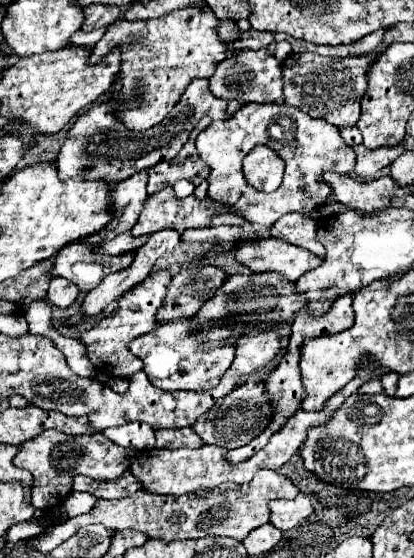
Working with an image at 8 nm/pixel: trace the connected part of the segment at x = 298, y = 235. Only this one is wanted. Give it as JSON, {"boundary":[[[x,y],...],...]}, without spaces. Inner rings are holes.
{"boundary":[[[289,213],[281,217],[273,227],[271,227],[271,237],[279,237],[283,241],[291,241],[293,245],[299,245],[307,251],[313,251],[321,259],[325,257],[325,249],[317,241],[317,223],[311,219],[305,219],[299,213]],[[301,241],[301,243],[299,243]]]}

